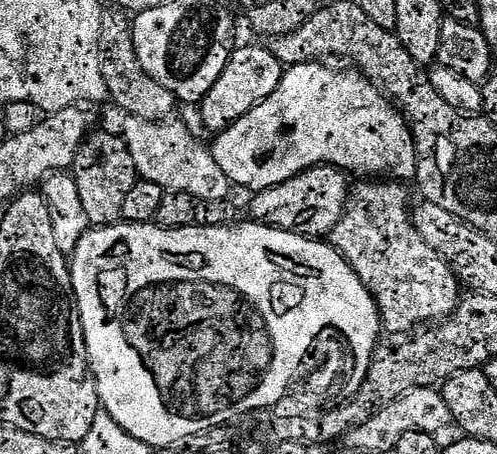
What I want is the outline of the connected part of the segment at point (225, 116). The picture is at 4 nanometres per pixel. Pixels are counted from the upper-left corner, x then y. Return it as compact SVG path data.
M258 45L235 48L220 79L216 79L212 91L208 91L208 95L200 102L203 127L210 135L223 133L228 127L232 127L232 123L248 115L252 107L264 103L264 99L268 99L268 95L276 91L276 87L282 82L283 72L284 65L278 62L278 57L272 50L261 49Z

